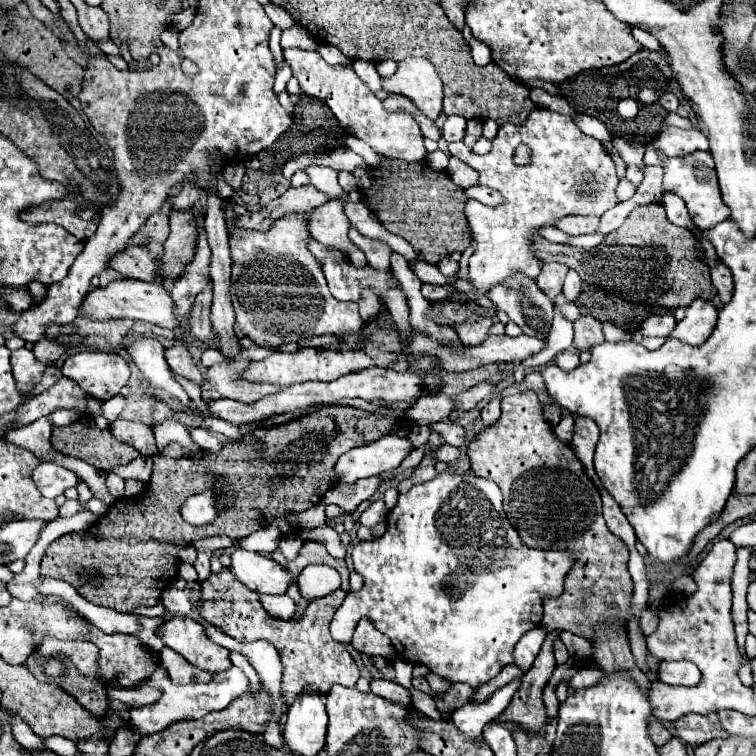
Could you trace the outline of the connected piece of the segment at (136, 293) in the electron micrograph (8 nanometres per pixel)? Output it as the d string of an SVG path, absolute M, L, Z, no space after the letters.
M117 279L111 281L107 287L97 287L89 291L81 303L81 315L93 321L111 321L111 319L133 319L133 321L149 321L167 329L177 329L183 325L189 315L177 317L173 299L169 291L165 291L157 283L145 283L145 281L135 281L135 279Z

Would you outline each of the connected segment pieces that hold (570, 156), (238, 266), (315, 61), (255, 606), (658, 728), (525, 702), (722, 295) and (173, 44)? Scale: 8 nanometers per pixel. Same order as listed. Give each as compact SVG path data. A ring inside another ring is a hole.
M533 109L525 125L499 127L493 147L487 155L471 153L463 143L449 143L449 153L471 165L479 173L479 185L497 189L505 197L505 205L485 207L469 199L465 215L473 233L475 253L469 257L469 283L479 297L485 297L495 285L501 285L507 277L517 273L537 279L541 261L535 259L531 249L531 237L541 227L553 225L555 219L565 215L597 215L617 205L615 187L619 183L613 159L605 153L603 145L587 137L573 123L569 115L561 115L549 109ZM519 143L531 147L531 165L517 167L513 153Z
M225 211L227 225L231 231L229 245L231 245L231 257L233 257L233 277L231 277L231 301L237 315L237 329L241 329L243 335L249 335L255 339L257 345L265 347L279 347L287 341L299 341L301 337L309 335L341 335L347 331L359 331L363 327L363 321L359 317L357 303L343 303L337 301L327 287L327 281L321 273L319 261L307 251L307 215L287 215L279 221L275 221L275 227L265 233L255 231L239 231L233 227L233 219L237 217L233 211Z
M285 49L283 53L293 69L293 75L299 79L301 91L325 101L331 107L331 111L335 113L335 117L337 117L339 125L345 129L345 133L355 135L361 141L369 143L379 155L389 157L389 159L417 163L427 157L427 151L437 149L437 141L431 141L431 139L425 139L425 147L423 147L421 129L411 115L387 113L383 109L383 101L373 95L373 91L357 77L357 73L351 67L339 67L339 65L333 67L333 65L325 63L317 51Z
M223 567L221 573L209 575L207 581L201 583L201 599L197 603L199 615L221 629L225 635L237 639L237 641L257 641L265 639L269 641L283 665L283 677L281 677L281 695L283 695L283 707L289 707L295 697L303 695L305 691L313 691L319 695L327 694L334 684L346 687L354 687L360 677L359 669L355 661L351 659L347 645L335 641L329 633L329 623L337 611L337 607L345 599L345 591L337 589L335 593L311 601L303 619L299 621L281 621L271 617L261 601L259 595L251 589L247 589L243 583L239 583L229 567Z
M651 719L651 721L649 721L649 737L653 739L653 743L655 743L657 747L661 747L667 739L673 737L673 733L671 733L671 729L667 729L661 721Z
M549 633L545 637L541 653L537 655L533 667L527 673L523 673L521 687L517 689L509 707L501 713L499 721L515 723L515 725L507 725L509 729L523 727L525 731L539 731L545 725L547 715L543 709L545 705L541 701L541 693L557 665L555 657L553 657L553 639L557 635L559 633Z
M719 263L719 267L715 267L715 271L711 271L711 279L713 279L713 285L717 289L719 301L723 305L727 305L731 301L731 295L733 295L733 275L731 275L729 267Z
M169 27L162 32L160 39L164 46L176 51L179 49L178 34L179 32L175 31L173 27Z

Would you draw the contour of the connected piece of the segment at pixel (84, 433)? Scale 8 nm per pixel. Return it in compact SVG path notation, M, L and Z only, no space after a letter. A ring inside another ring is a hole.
M79 417L67 427L53 427L53 443L67 445L67 453L83 459L99 471L111 471L117 465L127 465L139 451L127 443L117 441L109 429L99 429L93 417Z

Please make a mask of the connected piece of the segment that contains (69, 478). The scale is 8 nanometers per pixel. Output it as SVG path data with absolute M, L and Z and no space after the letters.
M45 461L33 471L33 481L35 481L39 493L49 499L55 499L65 489L77 485L77 477L73 471L53 465L53 463L45 463Z

